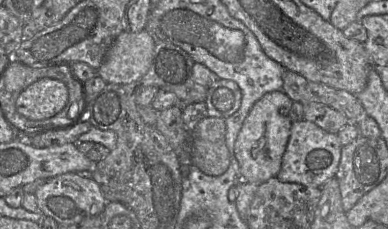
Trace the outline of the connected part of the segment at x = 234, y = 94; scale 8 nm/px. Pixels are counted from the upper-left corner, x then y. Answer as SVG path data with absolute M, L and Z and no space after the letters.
M218 79L207 88L206 116L226 119L239 109L241 101L241 90L234 81Z

